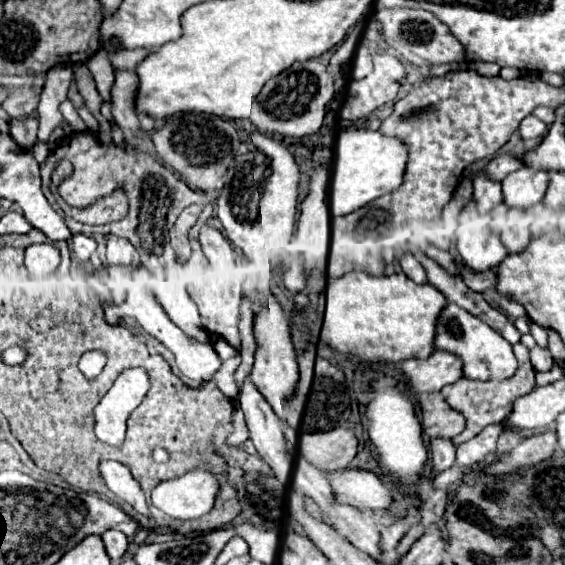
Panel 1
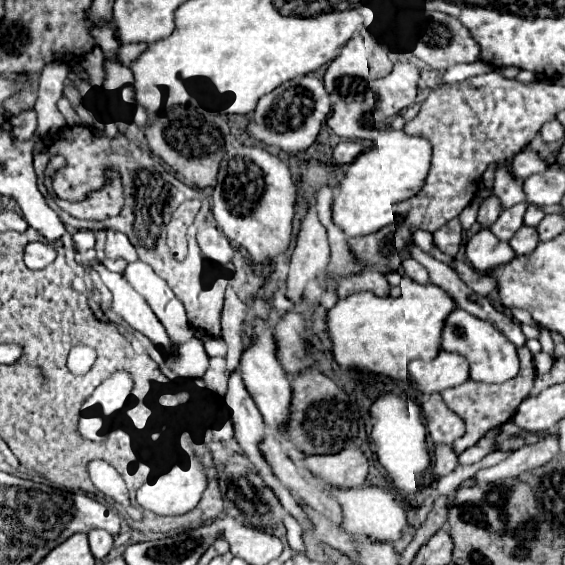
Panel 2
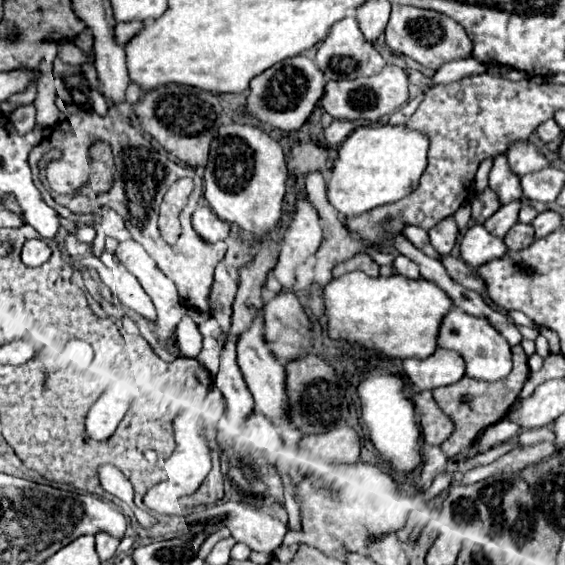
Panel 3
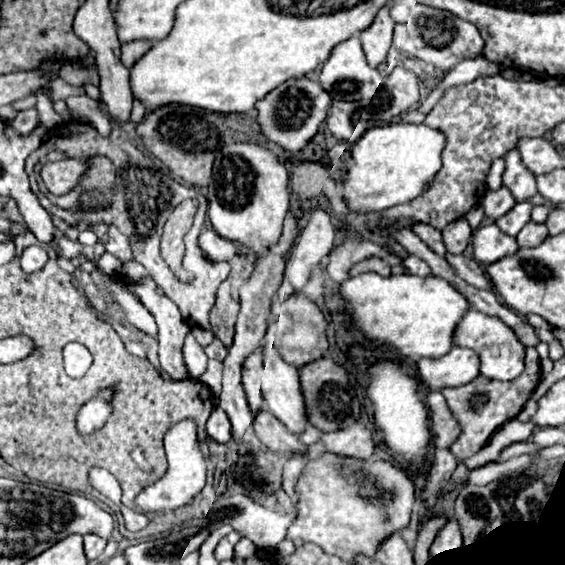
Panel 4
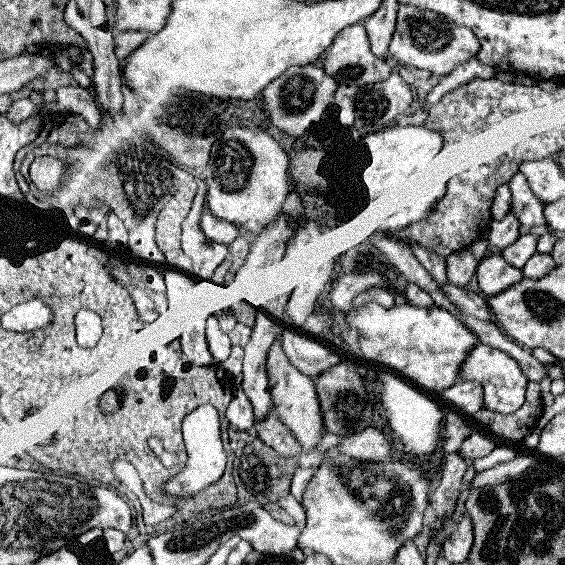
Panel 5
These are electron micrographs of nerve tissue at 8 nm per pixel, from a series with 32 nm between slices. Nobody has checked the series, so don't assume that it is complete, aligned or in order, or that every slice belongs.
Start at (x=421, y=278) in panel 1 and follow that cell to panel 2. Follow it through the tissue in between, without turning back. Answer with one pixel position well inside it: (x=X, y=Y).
(x=416, y=272)

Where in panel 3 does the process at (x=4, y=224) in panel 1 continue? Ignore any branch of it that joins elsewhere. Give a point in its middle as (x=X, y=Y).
(x=1, y=219)

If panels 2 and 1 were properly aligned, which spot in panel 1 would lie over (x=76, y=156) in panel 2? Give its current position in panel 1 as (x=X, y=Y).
(x=81, y=159)

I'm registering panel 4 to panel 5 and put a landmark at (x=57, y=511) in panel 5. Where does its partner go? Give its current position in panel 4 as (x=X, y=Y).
(x=35, y=518)

